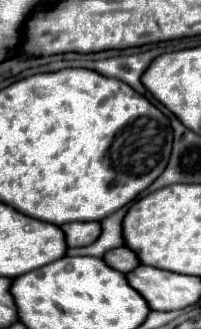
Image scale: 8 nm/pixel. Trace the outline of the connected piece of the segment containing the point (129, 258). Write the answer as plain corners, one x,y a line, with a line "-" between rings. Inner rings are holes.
128,246
114,248
114,250
106,252
106,254
104,254
104,260
106,260
106,264
108,264
110,268
120,270
120,272
124,272
124,274
128,274
130,270
134,270
134,268
140,264
138,256
136,256

